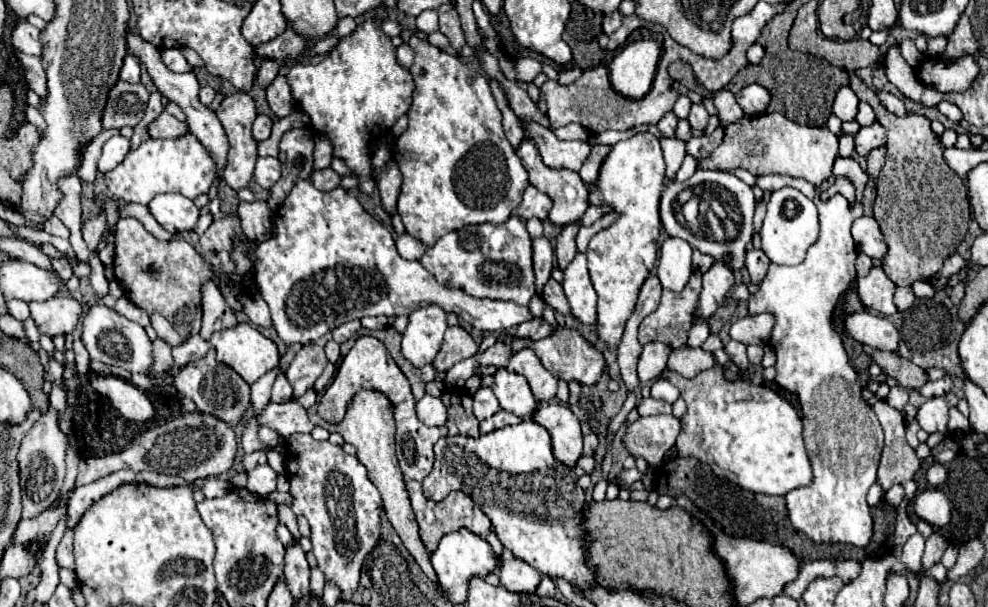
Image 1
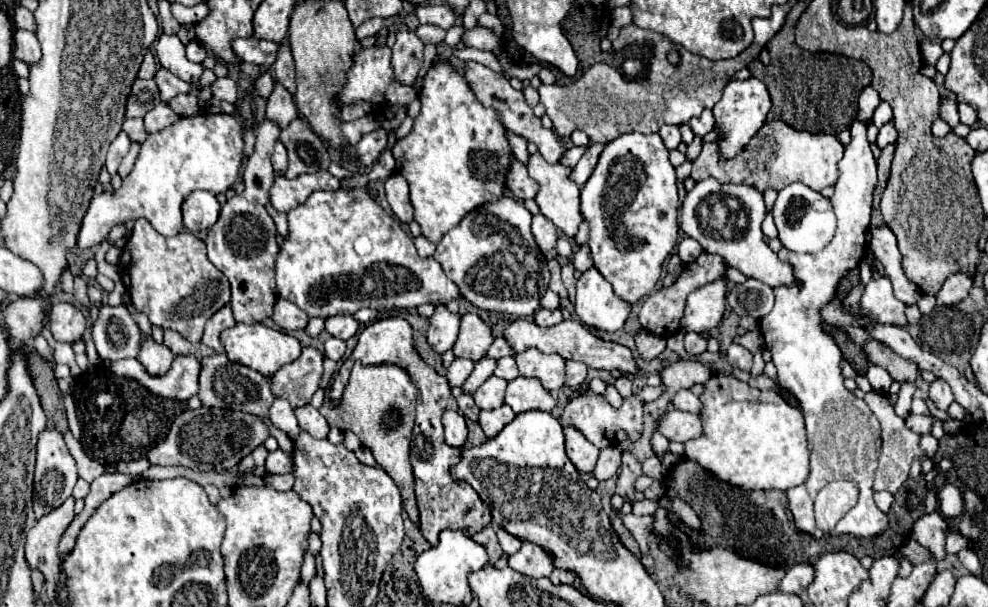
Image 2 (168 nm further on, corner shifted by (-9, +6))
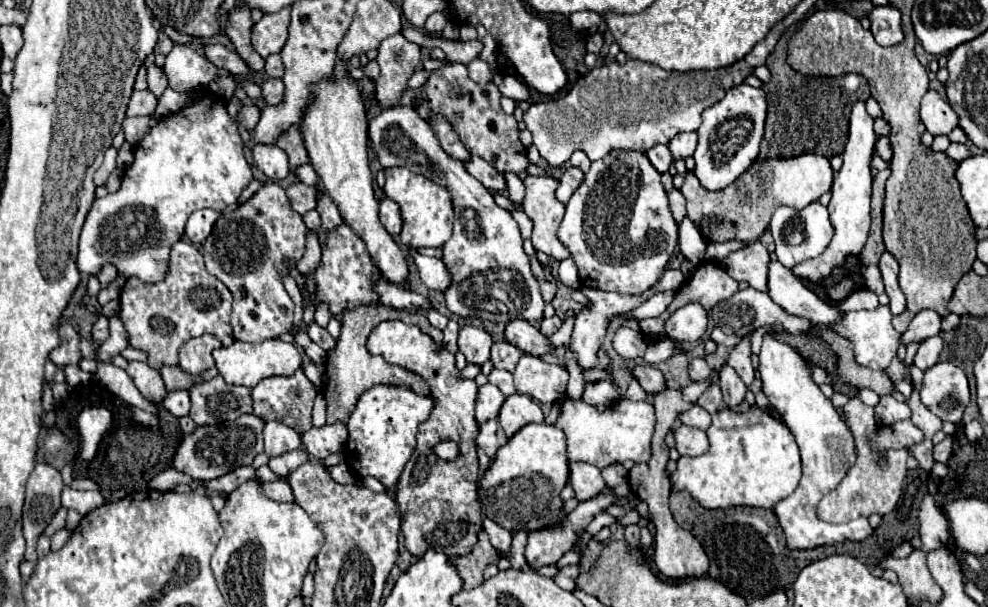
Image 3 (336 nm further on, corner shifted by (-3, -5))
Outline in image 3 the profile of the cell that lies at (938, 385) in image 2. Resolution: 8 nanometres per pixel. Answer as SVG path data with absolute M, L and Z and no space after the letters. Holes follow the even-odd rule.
M937 361L923 371L921 403L943 421L959 423L969 405L969 381L963 369L951 361ZM951 397L951 409L943 409L941 401Z

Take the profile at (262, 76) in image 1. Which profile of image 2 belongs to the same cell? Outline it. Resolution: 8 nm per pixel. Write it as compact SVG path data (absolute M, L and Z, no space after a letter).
M263 72L259 76L259 80L255 82L255 94L259 94L259 96L267 98L273 92L273 88L275 88L275 80L273 80L271 72Z

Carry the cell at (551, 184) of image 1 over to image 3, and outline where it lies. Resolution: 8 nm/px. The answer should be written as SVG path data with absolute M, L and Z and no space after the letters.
M551 175L547 177L525 177L525 201L523 211L533 221L533 247L545 255L563 261L569 257L569 249L557 239L557 227L563 219L565 205L555 199L555 189L559 181Z

